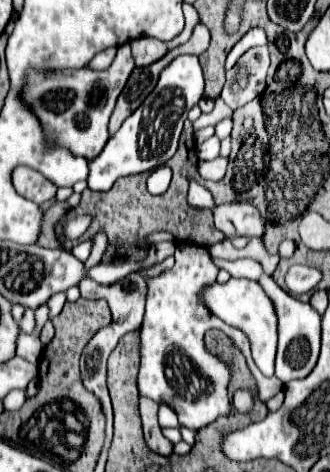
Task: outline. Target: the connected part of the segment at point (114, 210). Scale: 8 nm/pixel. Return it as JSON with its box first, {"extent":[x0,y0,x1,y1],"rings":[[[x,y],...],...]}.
{"extent":[55,120,216,260],"rings":[[[186,120],[184,130],[182,130],[182,138],[180,138],[180,148],[174,154],[174,158],[168,160],[168,166],[174,172],[172,184],[170,184],[168,192],[162,194],[162,196],[152,196],[152,194],[146,192],[146,180],[148,180],[150,172],[124,176],[124,178],[116,180],[116,184],[108,192],[84,190],[82,198],[80,198],[80,204],[73,207],[68,215],[60,221],[66,221],[69,218],[82,214],[92,214],[94,220],[92,220],[90,228],[86,230],[86,234],[78,240],[64,238],[62,229],[65,222],[58,222],[55,226],[55,232],[62,243],[63,249],[71,252],[77,244],[86,240],[86,238],[92,238],[98,232],[106,232],[110,242],[124,242],[124,244],[128,244],[126,248],[120,248],[120,252],[124,252],[124,256],[128,256],[130,260],[142,260],[146,256],[146,248],[142,248],[142,250],[134,248],[134,240],[144,238],[144,236],[148,236],[152,232],[158,232],[158,230],[170,232],[178,244],[212,246],[212,242],[216,242],[216,234],[214,234],[214,226],[212,226],[212,212],[210,210],[198,212],[198,210],[192,210],[186,204],[186,190],[188,190],[190,180],[196,180],[204,188],[210,186],[210,182],[200,178],[200,174],[198,174],[198,156],[196,156],[194,150],[196,150],[196,144],[194,144],[194,136],[192,136],[192,122]]]}

